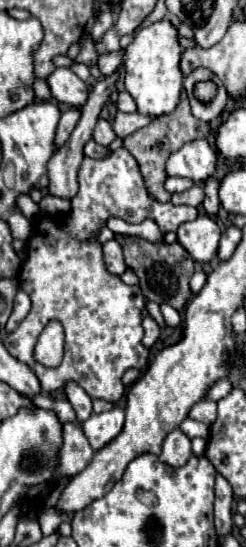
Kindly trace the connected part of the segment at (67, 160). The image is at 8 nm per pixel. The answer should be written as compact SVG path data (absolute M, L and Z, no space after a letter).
M114 73L114 75L106 77L104 81L100 81L100 83L94 85L94 89L90 91L90 97L88 97L86 105L82 107L82 117L80 117L74 133L72 133L70 139L68 139L62 147L58 147L58 151L50 157L50 161L48 161L48 175L50 175L48 191L50 191L52 195L64 197L64 199L72 199L72 197L76 195L76 191L78 191L78 169L80 169L80 163L82 163L82 159L84 159L84 143L88 143L88 141L92 139L92 131L94 131L94 125L96 125L96 121L98 121L98 115L100 115L106 99L110 97L110 93L116 89L116 77L118 77L118 73Z

